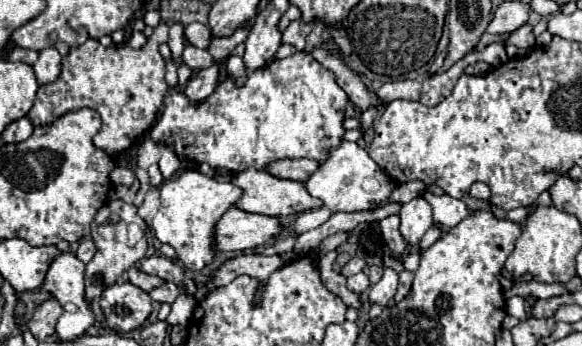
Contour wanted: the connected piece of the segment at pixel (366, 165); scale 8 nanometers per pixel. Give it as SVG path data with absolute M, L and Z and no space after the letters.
M341 143L335 149L327 149L327 155L329 157L323 163L319 163L317 171L305 181L305 189L309 191L309 195L319 197L323 201L323 209L319 209L315 213L315 223L311 227L293 227L293 231L297 235L323 225L337 211L351 213L351 211L373 209L373 207L377 207L377 203L387 199L395 187L393 181L389 181L389 177L385 177L385 173L379 169L379 165L357 143Z

